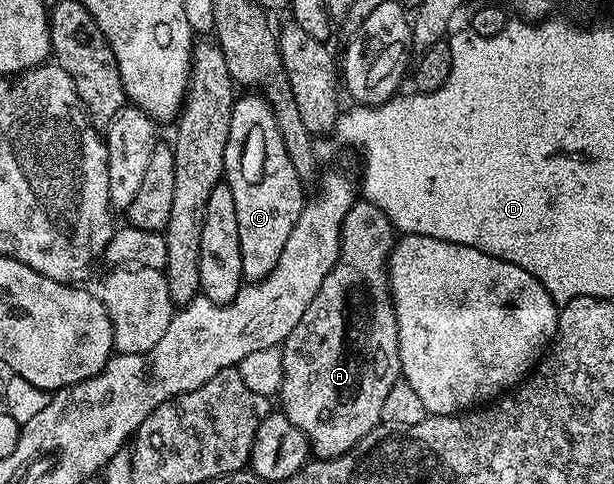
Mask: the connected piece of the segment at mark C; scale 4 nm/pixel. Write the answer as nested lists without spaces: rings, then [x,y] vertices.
[[[262,93],[236,97],[231,108],[229,140],[225,144],[223,177],[237,208],[237,236],[241,236],[241,272],[244,283],[262,282],[277,268],[281,248],[305,205],[305,185],[289,160],[271,103]]]

